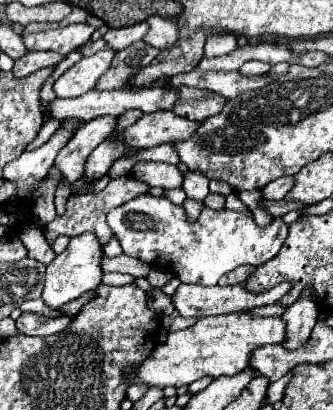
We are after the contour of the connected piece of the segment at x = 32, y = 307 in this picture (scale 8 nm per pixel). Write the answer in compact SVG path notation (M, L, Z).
M42 298L24 301L20 306L22 312L36 312L47 317L60 317L59 311L52 310L45 305Z

